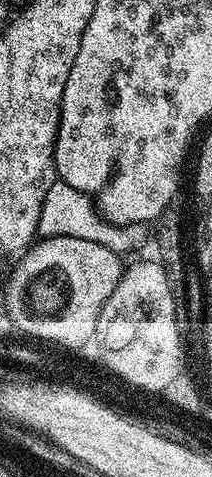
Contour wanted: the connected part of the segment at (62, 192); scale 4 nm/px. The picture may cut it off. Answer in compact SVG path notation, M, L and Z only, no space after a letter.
M57 180L46 192L46 200L42 200L42 212L38 216L36 232L40 238L57 238L58 236L74 236L78 240L94 240L94 244L102 244L102 248L110 248L115 254L127 256L136 250L144 241L149 241L150 230L147 225L115 226L107 222L100 213L97 203L78 188L70 188L70 184Z

